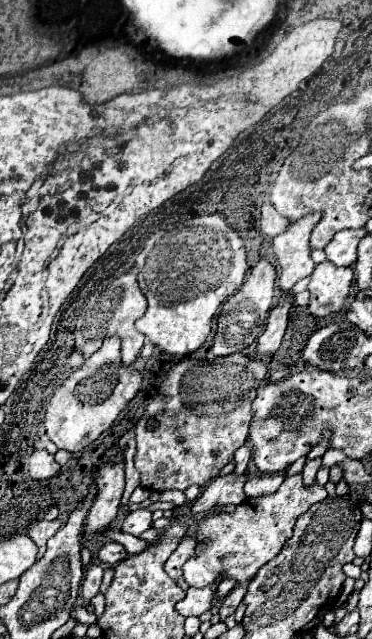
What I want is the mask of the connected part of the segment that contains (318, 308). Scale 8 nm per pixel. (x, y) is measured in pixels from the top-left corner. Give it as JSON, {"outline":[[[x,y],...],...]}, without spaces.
{"outline":[[[328,262],[318,264],[308,284],[310,292],[308,312],[320,318],[340,312],[348,300],[352,278],[354,278],[352,268],[338,268]]]}

